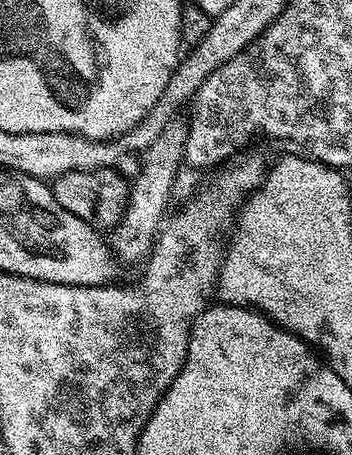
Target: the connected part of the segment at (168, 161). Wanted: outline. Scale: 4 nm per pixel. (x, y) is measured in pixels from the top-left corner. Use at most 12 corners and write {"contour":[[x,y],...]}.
{"contour":[[170,120],[140,154],[126,213],[108,236],[119,261],[155,251],[190,124]]}

